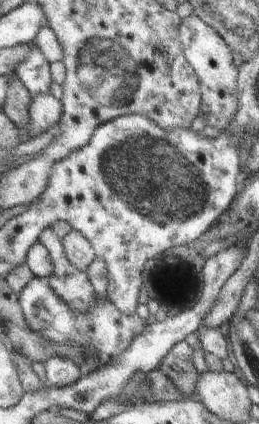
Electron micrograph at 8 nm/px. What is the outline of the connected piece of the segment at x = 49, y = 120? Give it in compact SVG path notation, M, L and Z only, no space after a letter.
M39 94L30 96L29 122L23 128L16 128L17 142L25 141L49 130L60 119L60 102L51 94Z

